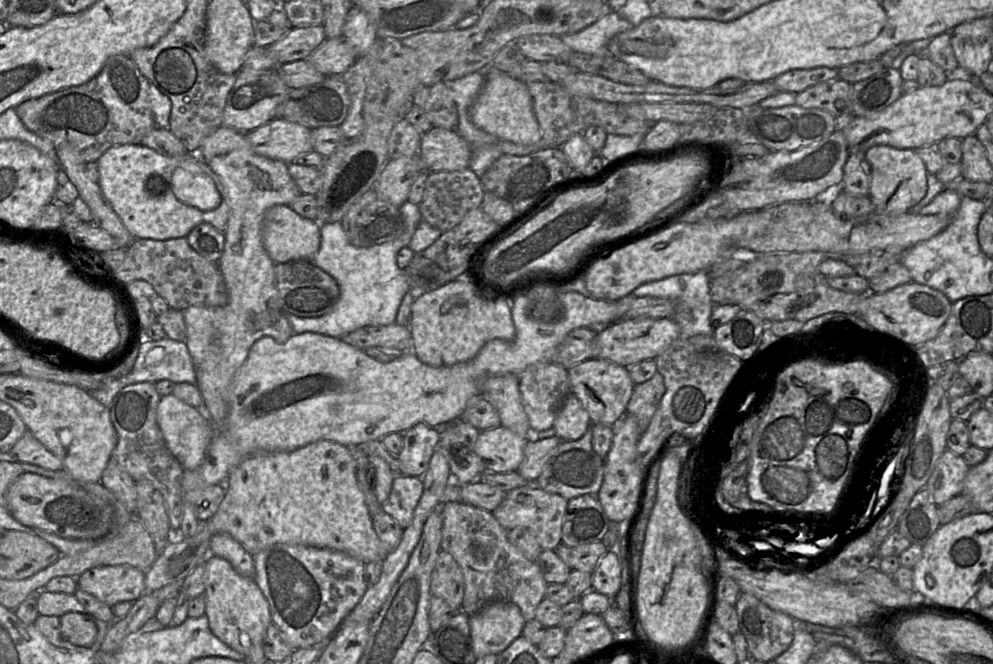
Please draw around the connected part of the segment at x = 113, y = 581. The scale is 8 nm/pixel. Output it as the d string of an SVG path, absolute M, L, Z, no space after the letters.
M128 564L98 566L77 577L77 588L112 607L118 602L134 602L145 591L145 571Z

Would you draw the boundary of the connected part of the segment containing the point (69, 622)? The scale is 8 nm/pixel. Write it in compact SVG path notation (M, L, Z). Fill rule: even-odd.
M67 612L60 618L62 636L77 646L90 646L97 636L95 618L85 612Z

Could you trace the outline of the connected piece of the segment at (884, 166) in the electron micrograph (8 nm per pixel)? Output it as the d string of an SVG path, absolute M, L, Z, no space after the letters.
M876 145L866 150L865 158L870 168L869 197L876 212L887 215L903 214L926 195L928 171L916 150Z

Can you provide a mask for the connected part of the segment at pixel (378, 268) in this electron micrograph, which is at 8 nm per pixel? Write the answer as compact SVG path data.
M409 200L400 206L405 229L395 240L371 247L352 245L343 230L341 221L320 225L320 248L312 257L312 262L331 275L340 288L340 297L333 310L320 317L298 317L286 313L293 333L314 332L336 338L364 326L384 326L395 323L397 312L404 295L411 289L409 278L397 266L399 250L408 246L421 222L419 206Z

